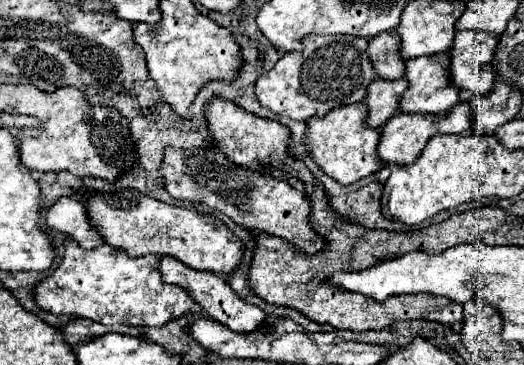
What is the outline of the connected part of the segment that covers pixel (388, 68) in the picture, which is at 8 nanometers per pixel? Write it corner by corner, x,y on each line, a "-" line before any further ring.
383,32
367,40
367,54
373,62
373,68
383,80
397,80
405,76
405,62
397,54
399,38
395,32

